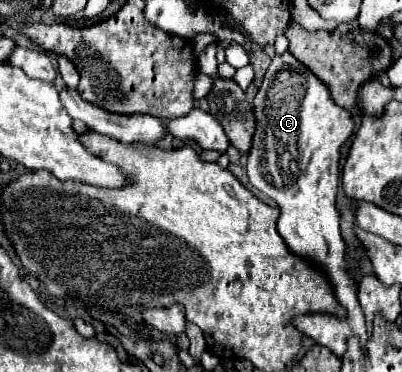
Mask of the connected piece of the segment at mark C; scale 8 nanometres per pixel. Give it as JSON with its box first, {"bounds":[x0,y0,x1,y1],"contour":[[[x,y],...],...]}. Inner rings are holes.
{"bounds":[247,52,367,356],"contour":[[[291,52],[273,56],[273,62],[271,62],[271,66],[263,78],[263,84],[253,100],[253,108],[255,108],[259,132],[255,132],[253,148],[247,156],[249,180],[265,196],[269,196],[277,202],[279,212],[281,212],[281,216],[277,220],[277,230],[279,230],[281,238],[285,240],[287,248],[295,256],[301,256],[301,258],[305,256],[311,264],[315,264],[317,268],[323,270],[323,274],[327,276],[327,280],[331,282],[331,286],[335,290],[335,296],[339,298],[339,304],[343,304],[343,308],[347,310],[345,318],[317,312],[317,314],[305,314],[305,316],[301,316],[299,322],[291,322],[291,324],[305,336],[313,338],[317,344],[321,344],[321,346],[329,348],[331,352],[337,352],[337,356],[341,356],[347,348],[347,338],[351,338],[351,336],[359,336],[361,340],[367,338],[365,316],[363,316],[363,310],[357,300],[355,280],[349,276],[349,272],[345,268],[347,266],[345,240],[339,230],[339,212],[335,208],[335,196],[337,196],[337,188],[339,188],[339,158],[341,158],[339,148],[353,134],[355,124],[351,120],[351,114],[331,100],[327,86],[305,64],[301,64]]]}

